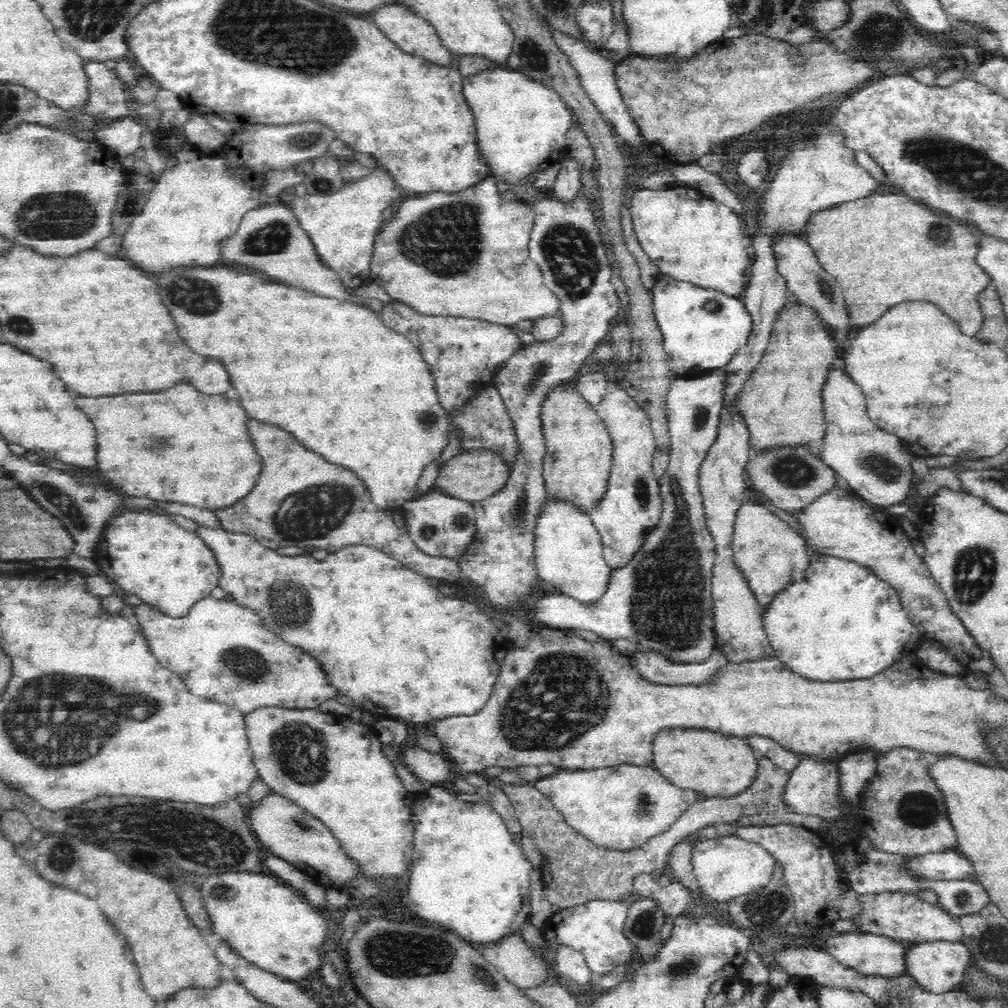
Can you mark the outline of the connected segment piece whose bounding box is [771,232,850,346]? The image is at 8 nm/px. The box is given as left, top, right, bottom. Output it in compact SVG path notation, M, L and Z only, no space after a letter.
M776 232L772 237L771 249L776 261L776 271L784 279L787 290L793 299L816 309L816 312L819 312L820 317L824 319L824 323L835 334L838 343L841 346L846 346L850 326L848 313L844 306L842 288L838 286L838 282L832 276L828 276L828 272L824 271L816 253L808 245L803 234Z

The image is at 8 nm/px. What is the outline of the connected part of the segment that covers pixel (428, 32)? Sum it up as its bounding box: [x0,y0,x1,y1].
[372,3,450,66]

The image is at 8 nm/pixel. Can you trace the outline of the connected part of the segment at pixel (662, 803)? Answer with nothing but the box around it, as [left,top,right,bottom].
[534,764,701,851]

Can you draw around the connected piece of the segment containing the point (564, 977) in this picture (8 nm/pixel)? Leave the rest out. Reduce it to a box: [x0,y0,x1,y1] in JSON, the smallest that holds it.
[554,944,591,985]

